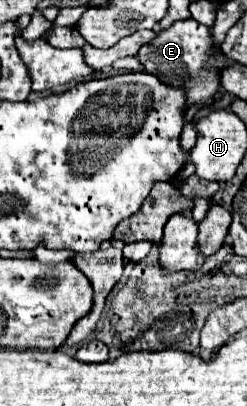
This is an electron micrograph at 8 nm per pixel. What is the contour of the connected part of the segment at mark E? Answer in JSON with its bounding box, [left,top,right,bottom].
[136,19,230,105]

